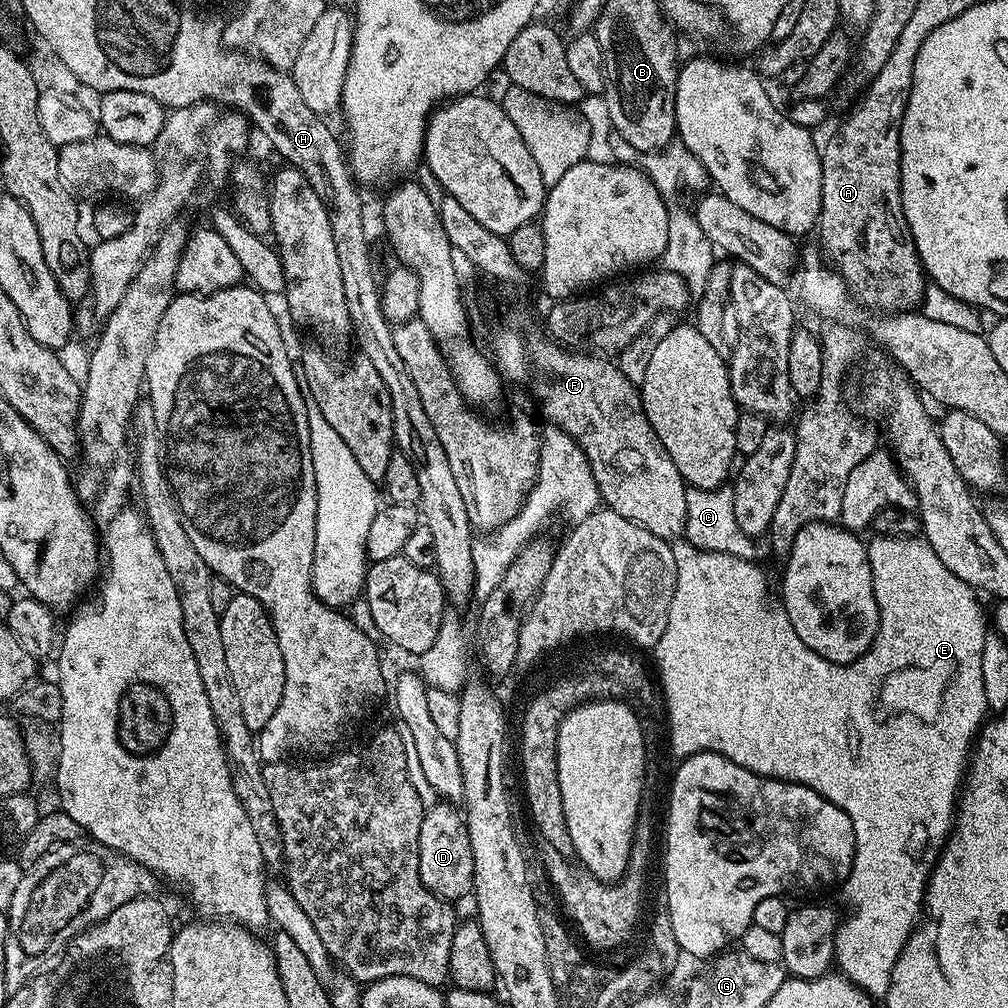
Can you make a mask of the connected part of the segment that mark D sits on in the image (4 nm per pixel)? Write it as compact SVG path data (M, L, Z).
M436 802L425 811L422 818L422 830L418 834L418 874L428 889L442 900L457 902L464 895L473 891L472 875L474 874L474 854L470 850L468 825L465 817L459 811L455 812L453 805L448 802Z

